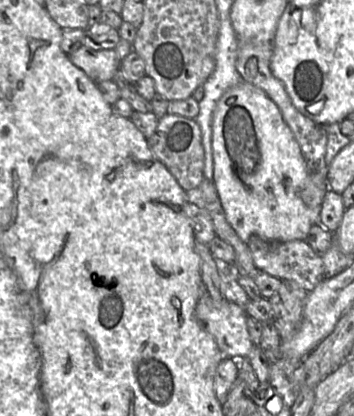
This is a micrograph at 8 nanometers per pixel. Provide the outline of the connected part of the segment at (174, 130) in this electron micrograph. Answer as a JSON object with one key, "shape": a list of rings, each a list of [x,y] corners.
{"shape":[[[166,113],[159,118],[156,131],[147,139],[155,157],[168,169],[185,191],[197,188],[204,179],[204,149],[201,129],[195,119]]]}

